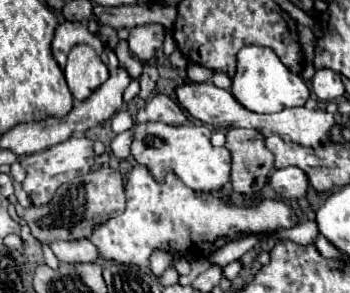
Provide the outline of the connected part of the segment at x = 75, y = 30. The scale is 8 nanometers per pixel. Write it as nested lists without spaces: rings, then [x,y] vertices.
[[[65,21],[65,23],[61,23],[61,25],[55,29],[53,57],[57,59],[57,63],[59,63],[61,69],[63,69],[65,63],[67,63],[69,51],[71,51],[75,45],[79,45],[79,43],[85,43],[85,45],[93,47],[99,55],[101,55],[103,49],[105,49],[103,41],[101,41],[95,33],[91,33],[91,31],[87,29],[87,25],[83,25],[83,23]]]

